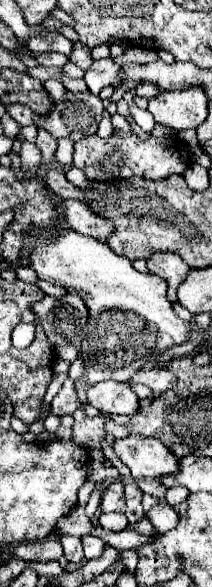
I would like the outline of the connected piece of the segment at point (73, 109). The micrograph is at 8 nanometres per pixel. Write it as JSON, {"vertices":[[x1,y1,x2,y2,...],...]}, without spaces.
{"vertices":[[71,92,55,102,53,110,47,116,39,116,35,126,45,128,55,138,69,138,73,142,83,136,91,136,97,132,103,116,103,100,99,94,87,92]]}

